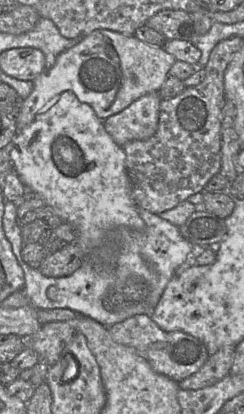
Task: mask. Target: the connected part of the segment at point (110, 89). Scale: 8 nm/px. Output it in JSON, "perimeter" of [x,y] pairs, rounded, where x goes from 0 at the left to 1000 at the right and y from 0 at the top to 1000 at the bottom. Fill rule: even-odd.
{"perimeter":[[[398,70],[242,130],[221,159],[135,193],[135,217],[98,239],[66,285],[70,321],[123,302],[189,254],[197,258],[234,244],[225,234],[266,220],[295,222],[328,246],[369,254],[398,283],[426,292],[574,234],[648,222],[717,147],[717,138],[668,114],[623,111],[549,85]]]}

